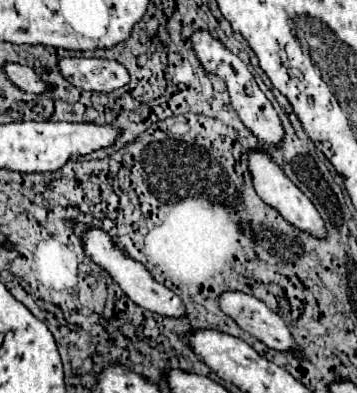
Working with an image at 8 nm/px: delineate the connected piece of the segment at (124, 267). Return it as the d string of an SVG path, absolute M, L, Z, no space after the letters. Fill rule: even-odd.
M81 224L75 226L75 232L83 238L83 244L85 244L85 252L87 256L93 258L93 262L97 262L105 272L109 272L109 276L121 286L121 290L141 308L149 310L149 312L155 312L159 316L169 316L169 318L181 318L181 316L187 316L187 308L185 304L181 302L181 298L177 294L173 294L169 288L165 288L163 284L155 282L153 276L147 272L147 268L135 260L131 260L129 256L125 256L109 238L109 234L105 234L103 230L97 230L97 228L91 228L91 230L85 230Z

